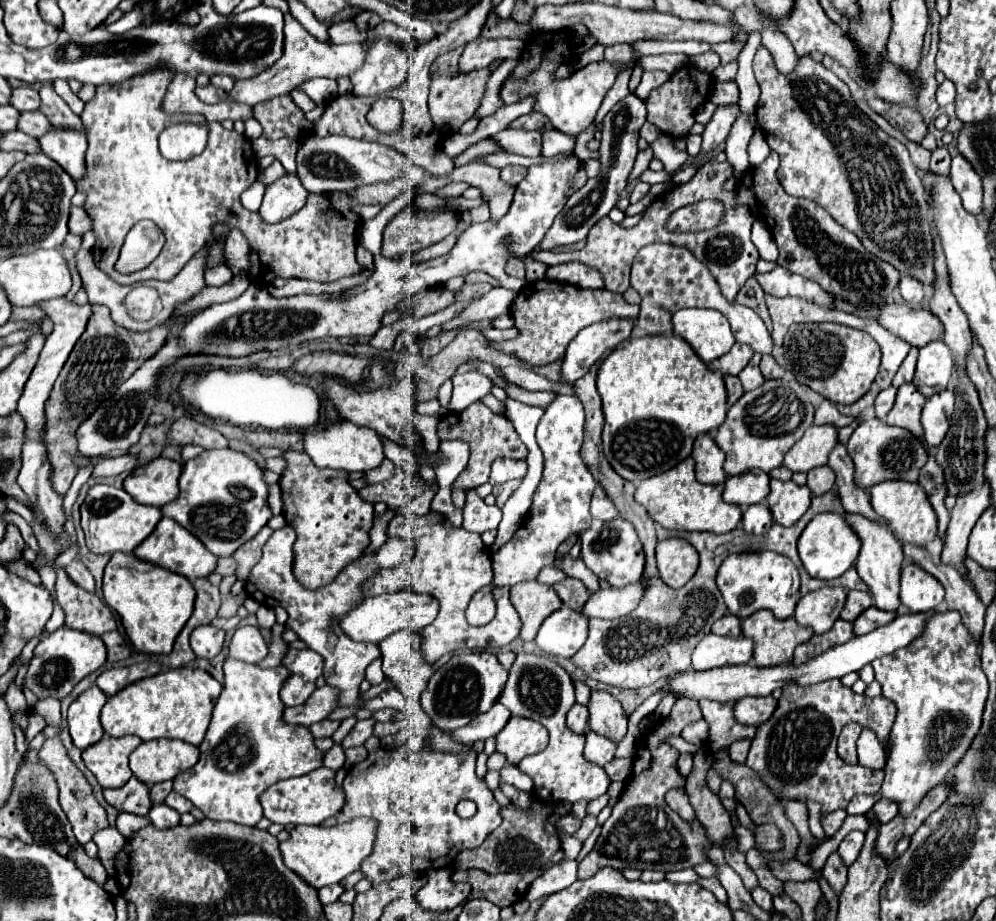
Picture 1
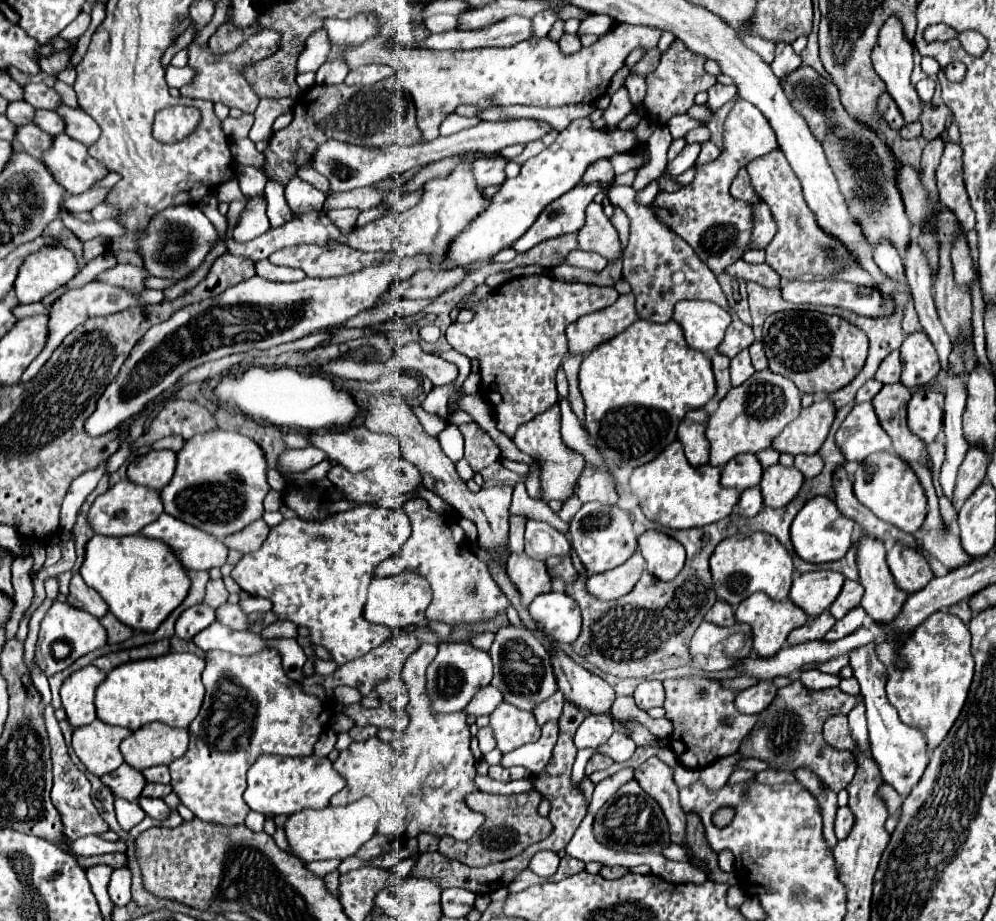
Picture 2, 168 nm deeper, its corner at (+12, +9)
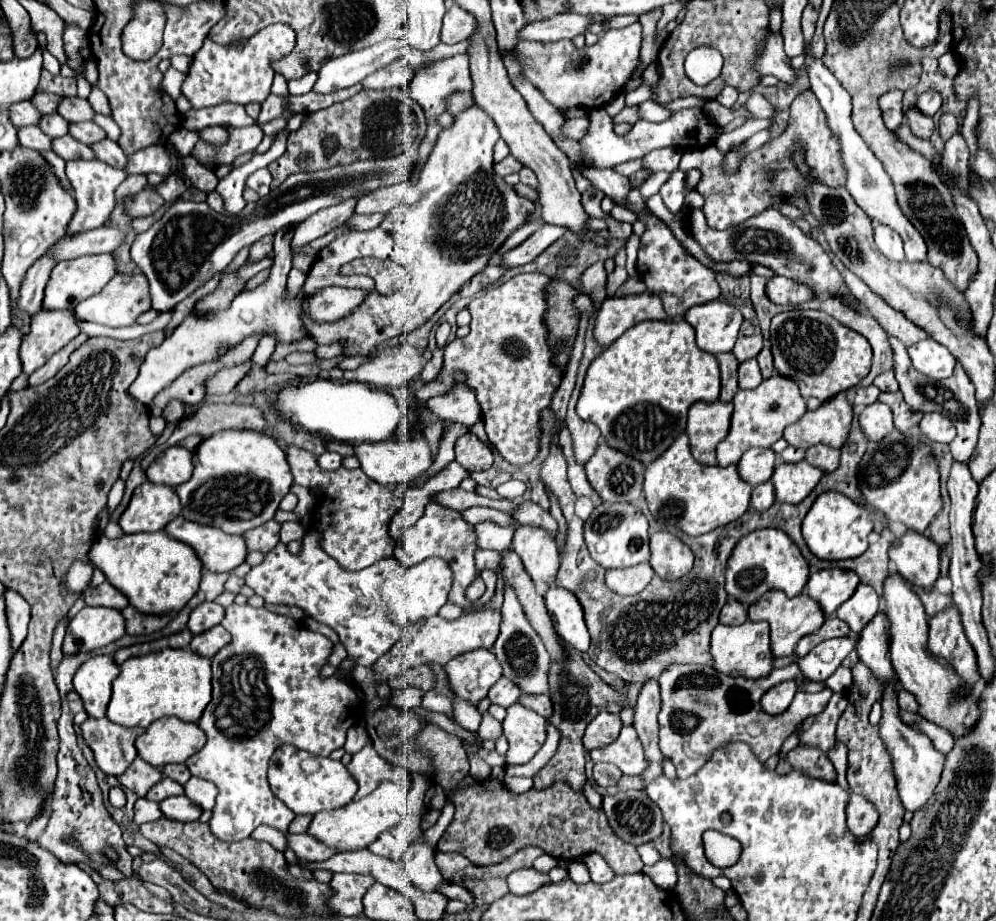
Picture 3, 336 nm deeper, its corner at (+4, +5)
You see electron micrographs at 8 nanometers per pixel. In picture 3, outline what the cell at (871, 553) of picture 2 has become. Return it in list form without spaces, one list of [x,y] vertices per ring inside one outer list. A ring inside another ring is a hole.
[[[890,575],[884,583],[886,601],[884,613],[890,619],[890,653],[892,653],[892,667],[902,683],[902,689],[908,689],[914,699],[918,699],[918,715],[926,721],[946,729],[956,739],[964,737],[980,719],[978,697],[964,689],[964,681],[952,671],[950,663],[944,659],[936,659],[928,651],[928,621],[924,607],[916,593],[900,579],[900,575]]]

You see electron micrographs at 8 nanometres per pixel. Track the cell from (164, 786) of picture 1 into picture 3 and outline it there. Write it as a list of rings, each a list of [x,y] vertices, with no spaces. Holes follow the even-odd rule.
[[[170,763],[166,767],[162,767],[164,771],[164,777],[170,777],[170,779],[176,779],[180,785],[184,785],[192,775],[188,771],[188,767],[184,763]]]

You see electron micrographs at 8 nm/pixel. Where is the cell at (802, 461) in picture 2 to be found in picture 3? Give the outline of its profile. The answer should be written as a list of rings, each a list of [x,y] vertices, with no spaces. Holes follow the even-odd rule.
[[[812,445],[806,449],[806,461],[824,471],[834,471],[840,463],[840,449],[828,445]]]

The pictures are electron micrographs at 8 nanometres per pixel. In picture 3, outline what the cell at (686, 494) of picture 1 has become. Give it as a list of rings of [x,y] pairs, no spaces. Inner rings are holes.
[[[686,433],[678,435],[668,451],[646,467],[644,477],[644,495],[654,519],[662,525],[678,527],[694,537],[742,517],[750,505],[750,491],[752,485],[740,479],[736,465],[720,467],[698,463],[690,453]]]

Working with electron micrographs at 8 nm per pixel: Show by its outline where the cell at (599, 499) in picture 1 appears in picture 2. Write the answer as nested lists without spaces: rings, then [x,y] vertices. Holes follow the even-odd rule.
[[[586,465],[584,473],[578,481],[576,495],[580,497],[582,503],[598,501],[598,503],[616,505],[616,501],[618,501],[618,493],[614,489],[612,475],[604,469],[594,469],[592,465]]]

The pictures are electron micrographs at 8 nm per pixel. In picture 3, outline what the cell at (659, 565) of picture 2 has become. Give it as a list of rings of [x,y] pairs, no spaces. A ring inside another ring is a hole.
[[[658,531],[650,535],[650,549],[652,549],[650,565],[654,573],[666,581],[676,581],[692,569],[694,563],[692,549],[672,533]]]

